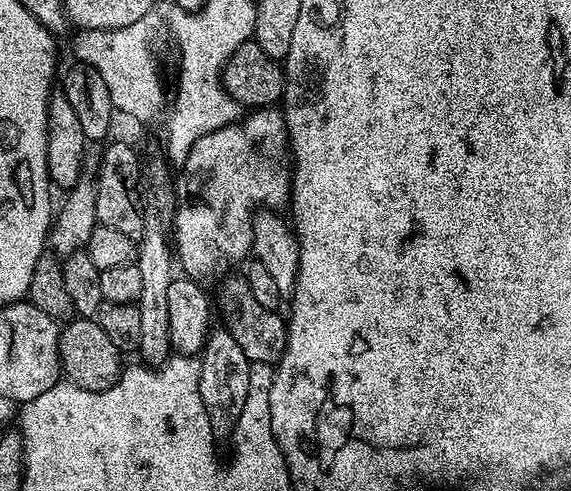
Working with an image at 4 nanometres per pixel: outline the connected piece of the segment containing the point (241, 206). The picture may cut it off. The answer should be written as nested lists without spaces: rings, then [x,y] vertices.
[[[255,108],[250,111],[248,118],[242,117],[239,121],[234,121],[225,128],[217,128],[213,132],[209,132],[205,136],[201,136],[199,140],[191,148],[185,157],[181,160],[183,166],[179,170],[179,179],[177,177],[173,182],[173,205],[175,204],[175,234],[173,230],[173,254],[183,265],[182,273],[186,277],[196,280],[204,280],[203,278],[211,278],[214,274],[225,271],[234,262],[242,263],[244,259],[251,254],[251,245],[253,244],[253,211],[256,208],[279,208],[275,206],[286,207],[291,200],[291,176],[293,173],[293,159],[287,141],[287,122],[283,119],[282,113],[275,108]]]

